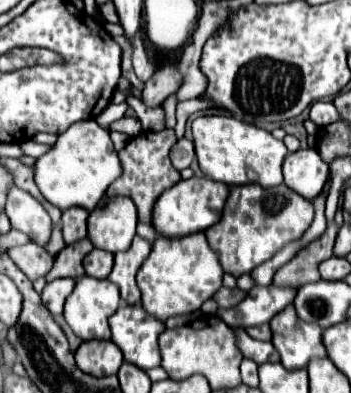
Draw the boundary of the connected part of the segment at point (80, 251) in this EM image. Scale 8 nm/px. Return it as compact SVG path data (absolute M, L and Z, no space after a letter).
M81 239L73 245L67 245L57 257L53 269L45 275L47 281L59 279L59 277L81 277L85 275L83 271L83 257L93 249L89 239Z

